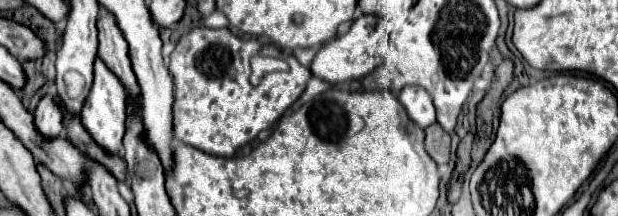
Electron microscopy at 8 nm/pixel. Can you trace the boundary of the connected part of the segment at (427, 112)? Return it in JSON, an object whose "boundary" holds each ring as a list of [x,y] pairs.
{"boundary":[[[405,86],[399,94],[399,100],[401,104],[407,108],[409,116],[421,126],[421,128],[427,128],[431,124],[437,122],[437,116],[435,116],[435,106],[431,102],[431,96],[425,88],[421,86]]]}

